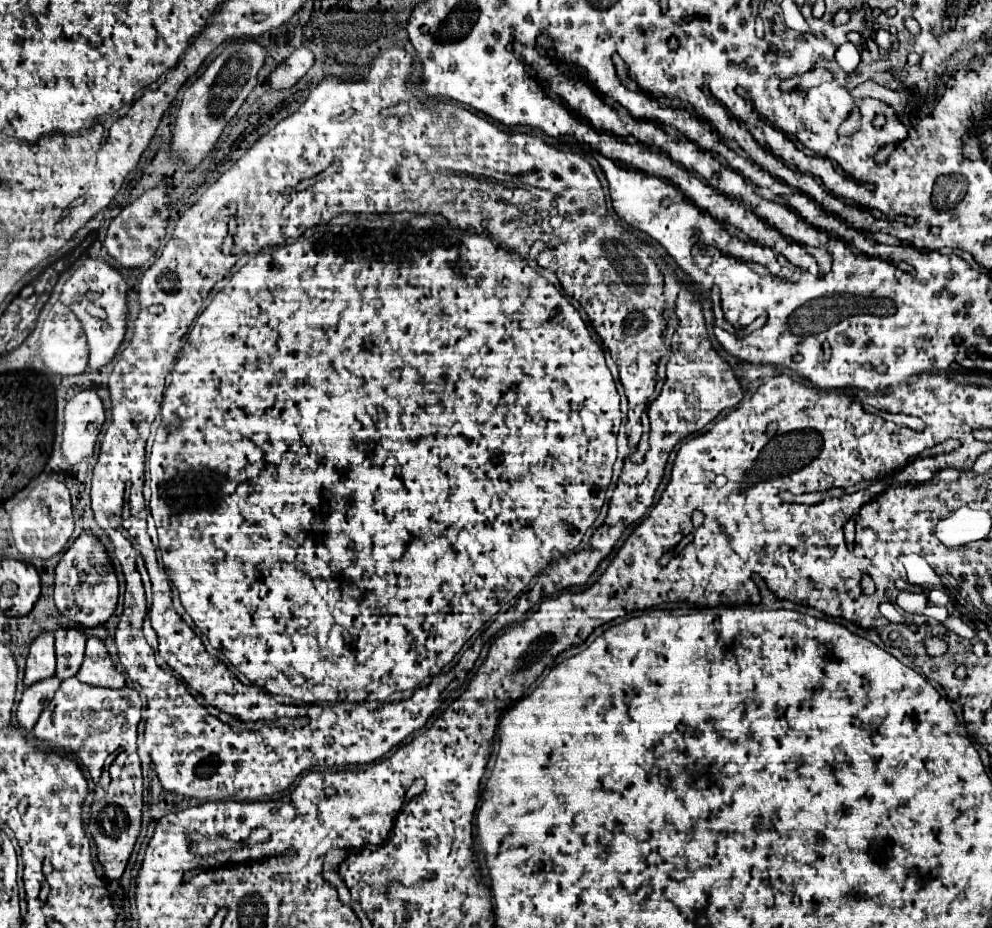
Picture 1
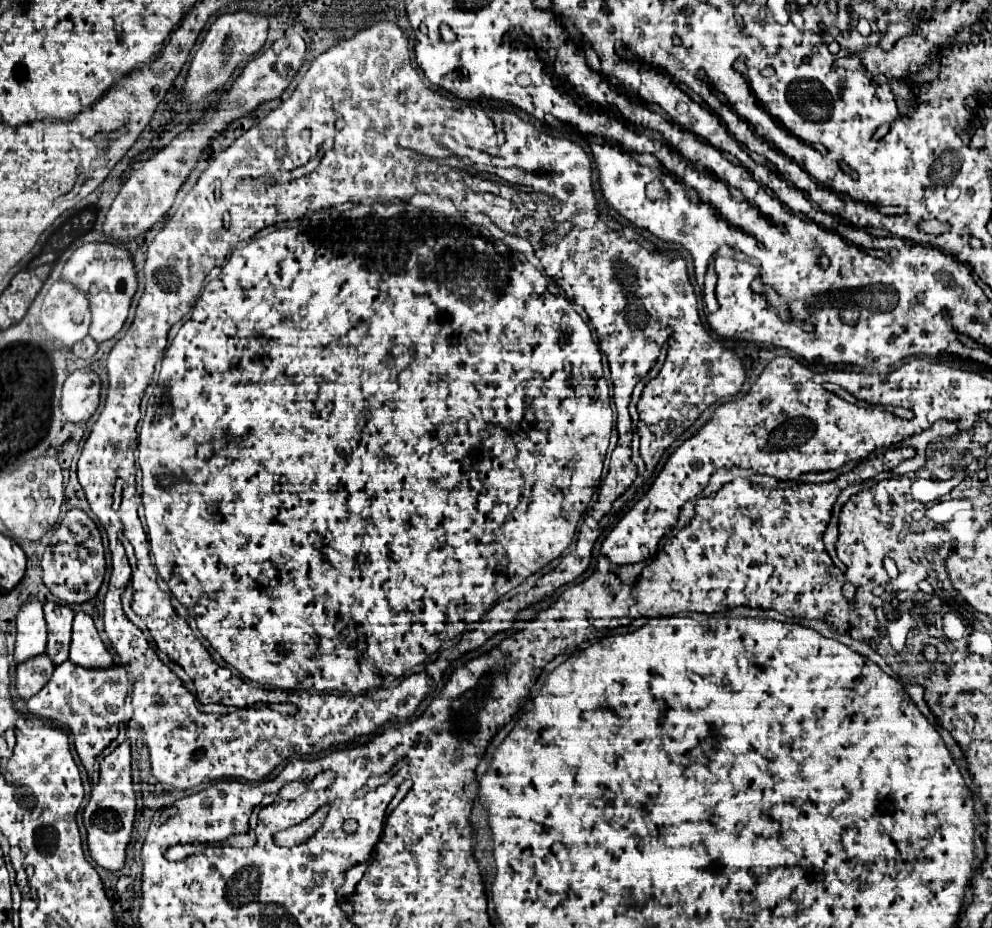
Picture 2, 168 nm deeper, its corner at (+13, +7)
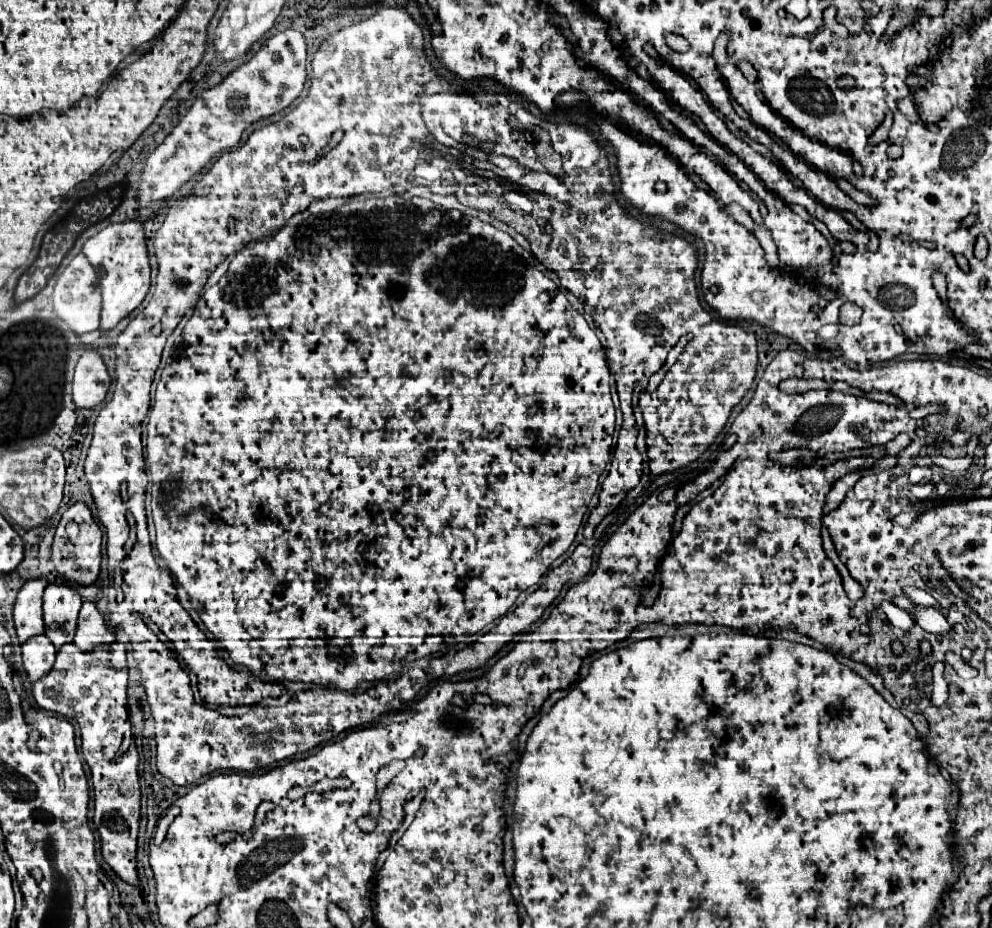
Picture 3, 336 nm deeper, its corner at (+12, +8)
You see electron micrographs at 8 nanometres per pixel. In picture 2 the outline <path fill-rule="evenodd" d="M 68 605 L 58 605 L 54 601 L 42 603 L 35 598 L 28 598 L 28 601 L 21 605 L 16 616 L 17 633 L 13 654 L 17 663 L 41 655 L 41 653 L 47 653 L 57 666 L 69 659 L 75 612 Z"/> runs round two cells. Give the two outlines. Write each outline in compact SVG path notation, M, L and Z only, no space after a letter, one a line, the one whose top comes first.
M28 598L16 616L16 641L13 657L17 663L45 653L47 623L44 620L43 603Z
M54 601L43 603L44 620L47 623L47 653L55 665L69 659L71 633L75 612L66 605L58 605Z

